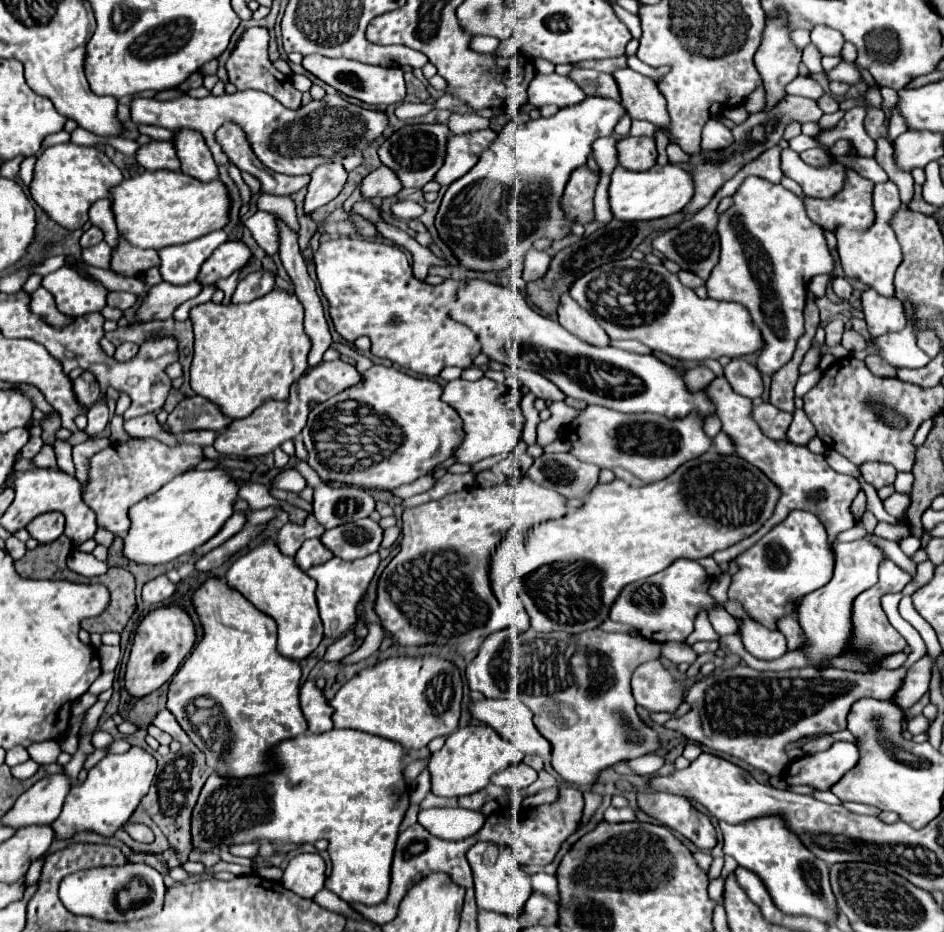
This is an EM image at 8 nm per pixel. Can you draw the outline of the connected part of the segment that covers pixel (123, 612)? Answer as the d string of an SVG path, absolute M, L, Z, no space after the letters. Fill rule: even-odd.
M108 568L106 574L96 576L90 582L102 582L110 590L110 604L104 614L84 620L82 628L86 632L122 632L128 624L130 616L136 610L136 598L134 598L134 576L124 568Z

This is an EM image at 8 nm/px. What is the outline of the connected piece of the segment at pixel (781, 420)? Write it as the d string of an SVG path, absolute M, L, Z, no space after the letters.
M760 404L760 406L754 406L754 420L758 422L758 426L762 428L762 432L768 436L768 438L774 438L774 436L784 436L788 426L790 426L790 420L792 420L792 414L788 412L780 412L778 408L774 408L772 404Z

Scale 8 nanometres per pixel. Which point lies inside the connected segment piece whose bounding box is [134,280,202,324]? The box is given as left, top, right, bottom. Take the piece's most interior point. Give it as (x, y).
(161, 300)

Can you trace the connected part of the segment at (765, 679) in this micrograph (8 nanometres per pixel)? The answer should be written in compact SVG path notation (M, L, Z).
M886 594L882 598L882 608L890 624L900 634L904 634L908 642L914 640L914 646L910 648L910 654L900 666L900 670L876 670L866 674L838 668L758 672L748 666L736 666L732 670L714 672L696 682L686 696L690 712L680 718L672 718L666 726L718 752L726 752L740 760L746 760L748 764L768 772L770 776L782 776L788 768L784 754L784 746L788 742L798 740L802 736L820 736L846 730L846 714L856 700L892 700L900 690L900 684L904 684L904 676L910 664L922 658L922 654L926 652L926 644L920 634L898 612L900 598L900 594Z

